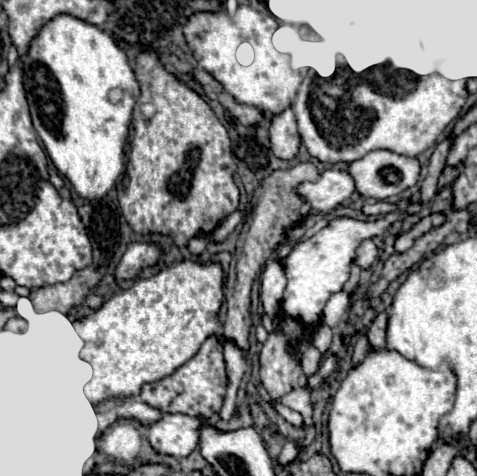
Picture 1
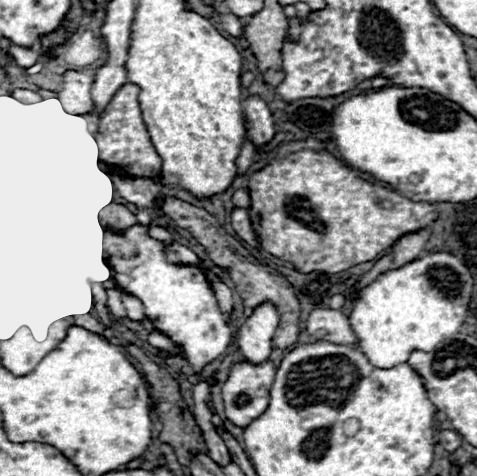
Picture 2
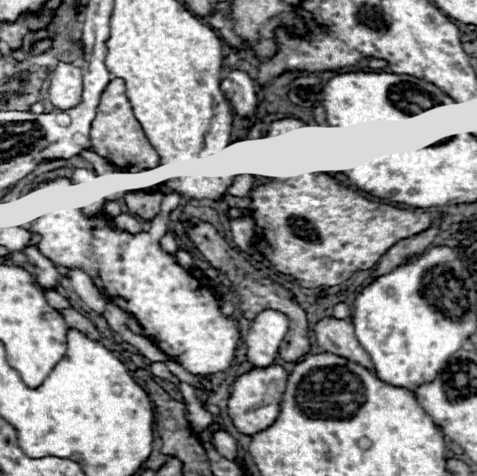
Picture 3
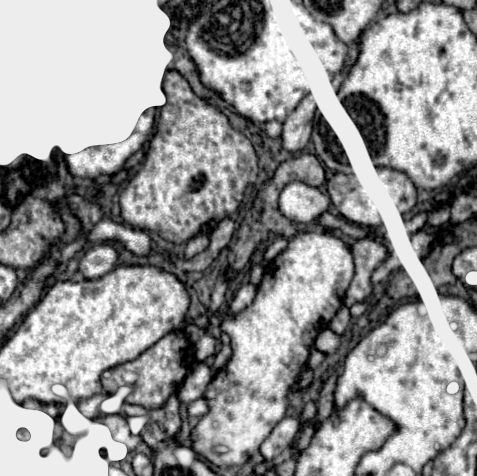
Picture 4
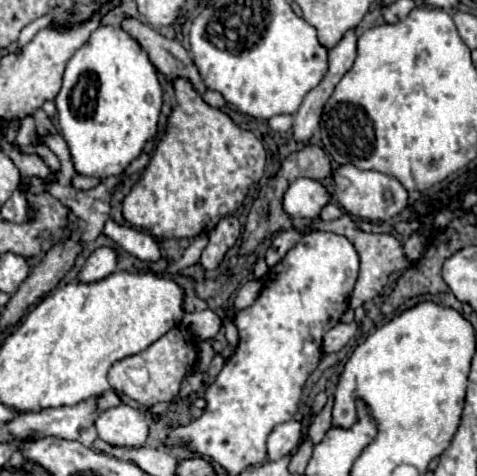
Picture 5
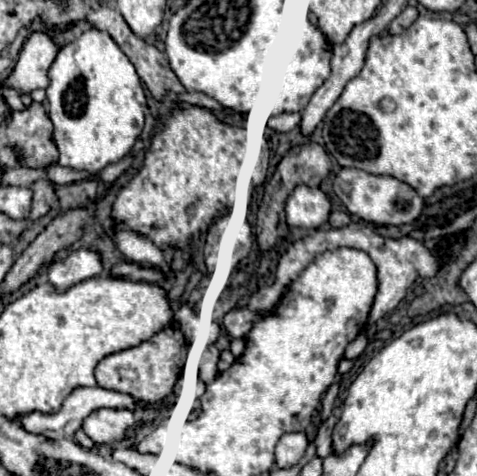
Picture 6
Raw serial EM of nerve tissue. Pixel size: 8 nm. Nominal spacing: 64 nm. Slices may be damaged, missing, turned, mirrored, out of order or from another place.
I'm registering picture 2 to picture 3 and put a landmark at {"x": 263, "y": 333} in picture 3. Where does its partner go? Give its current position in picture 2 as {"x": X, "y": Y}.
{"x": 259, "y": 319}

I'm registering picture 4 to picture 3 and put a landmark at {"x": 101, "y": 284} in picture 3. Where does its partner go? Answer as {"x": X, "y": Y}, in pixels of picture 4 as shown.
{"x": 289, "y": 372}

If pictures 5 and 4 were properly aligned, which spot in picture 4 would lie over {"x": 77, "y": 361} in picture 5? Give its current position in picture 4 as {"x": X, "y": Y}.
{"x": 70, "y": 364}

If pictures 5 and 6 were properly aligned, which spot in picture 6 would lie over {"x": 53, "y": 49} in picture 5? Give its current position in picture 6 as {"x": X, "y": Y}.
{"x": 47, "y": 44}

